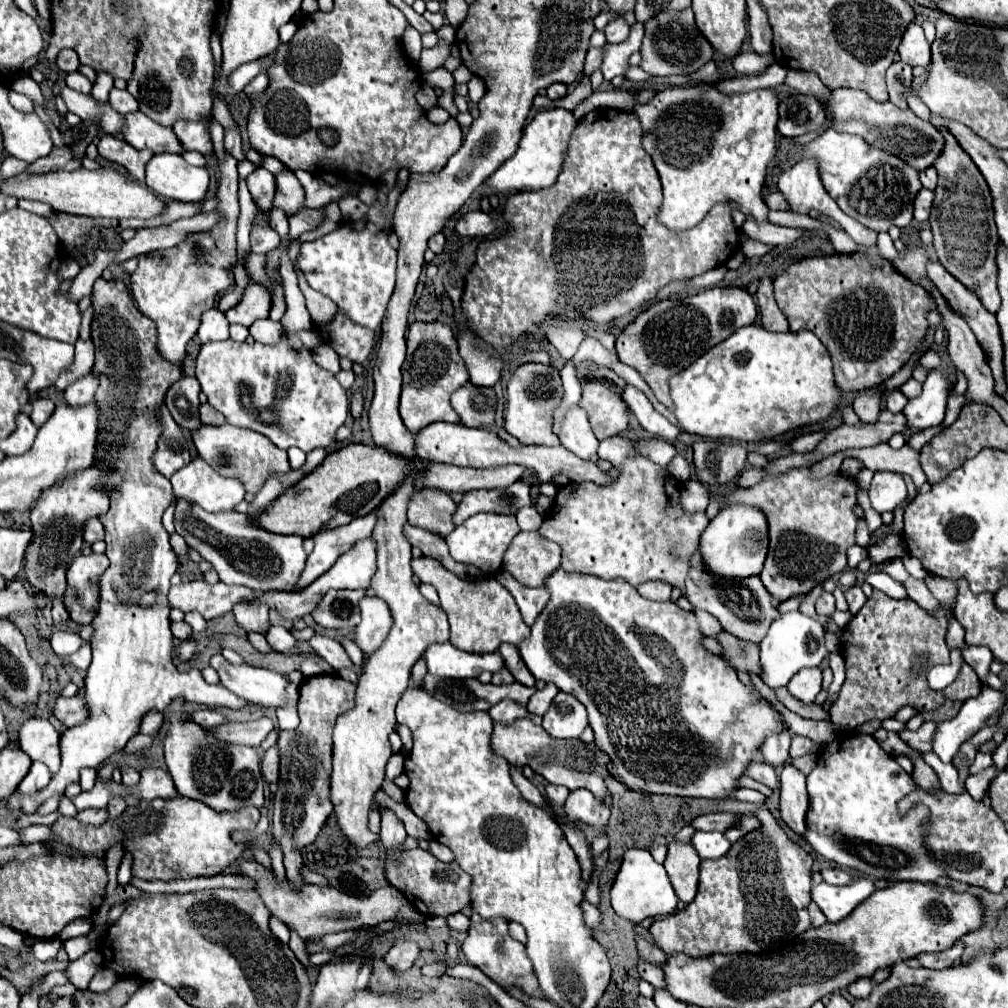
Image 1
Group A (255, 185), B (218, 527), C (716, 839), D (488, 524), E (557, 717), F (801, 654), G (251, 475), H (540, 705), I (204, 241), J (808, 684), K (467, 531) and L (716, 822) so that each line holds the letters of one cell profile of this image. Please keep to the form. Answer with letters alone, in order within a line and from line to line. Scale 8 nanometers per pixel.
A
B
C
D K
E
F
G
H
I
J
L

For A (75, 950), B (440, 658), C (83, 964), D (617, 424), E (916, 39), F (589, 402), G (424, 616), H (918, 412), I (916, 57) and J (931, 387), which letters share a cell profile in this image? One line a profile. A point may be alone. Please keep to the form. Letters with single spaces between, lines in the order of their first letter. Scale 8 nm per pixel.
A
B
C
D F
E I
G
H J

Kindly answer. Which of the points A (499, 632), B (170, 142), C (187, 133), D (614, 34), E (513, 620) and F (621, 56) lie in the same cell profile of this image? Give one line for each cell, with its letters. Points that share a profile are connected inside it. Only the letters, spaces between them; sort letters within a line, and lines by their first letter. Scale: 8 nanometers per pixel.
A E
B
C
D
F

